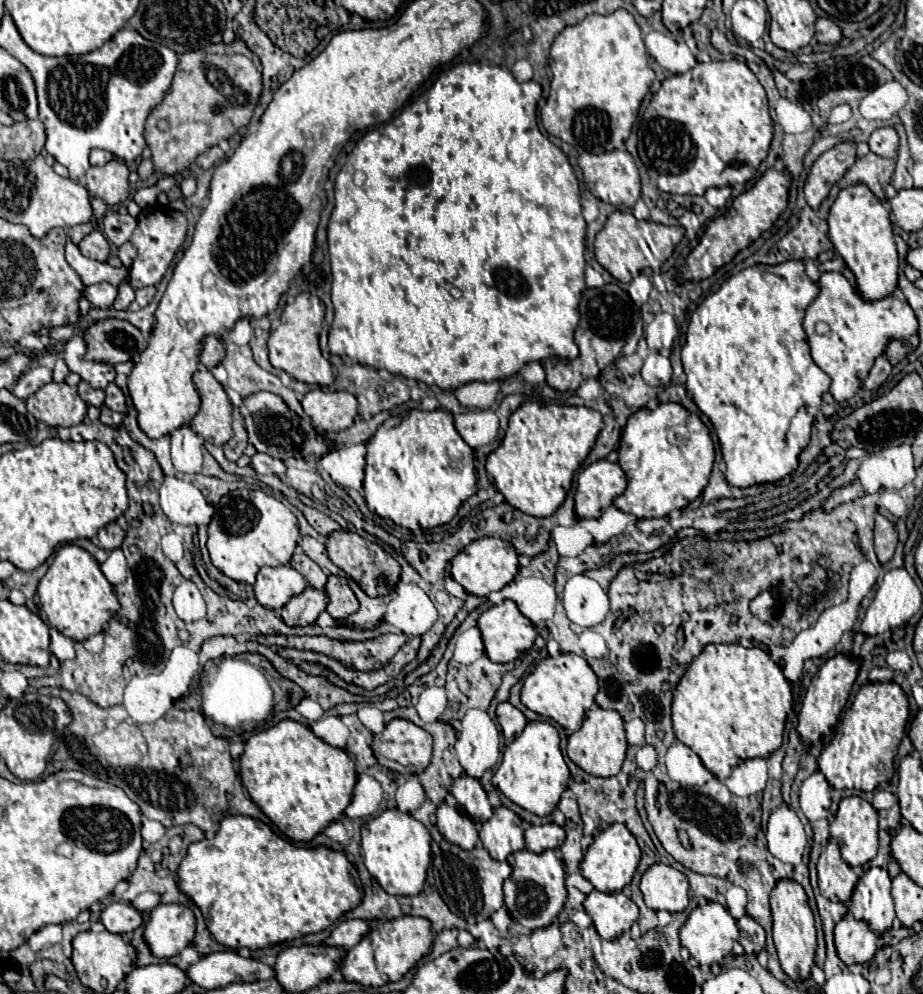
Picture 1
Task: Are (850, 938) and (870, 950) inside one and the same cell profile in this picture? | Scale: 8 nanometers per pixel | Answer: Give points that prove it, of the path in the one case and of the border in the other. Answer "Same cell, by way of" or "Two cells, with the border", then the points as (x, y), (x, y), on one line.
Same cell, by way of (853, 946)

